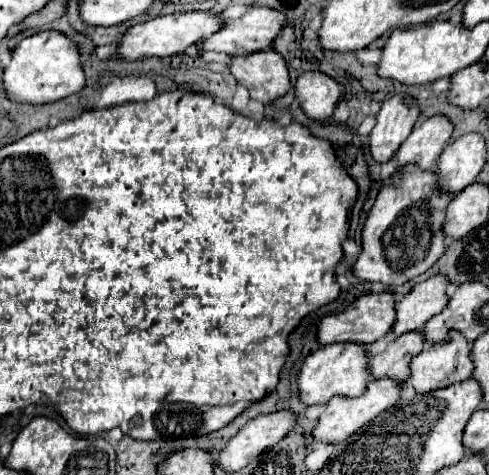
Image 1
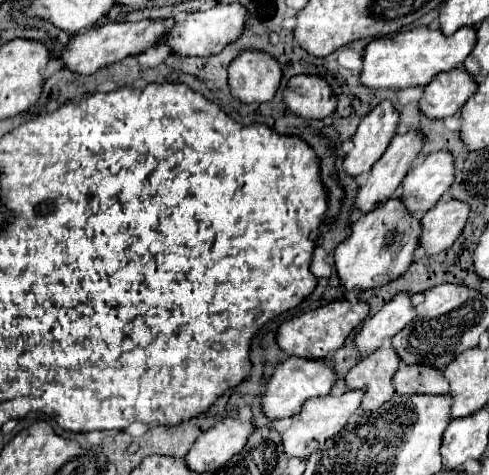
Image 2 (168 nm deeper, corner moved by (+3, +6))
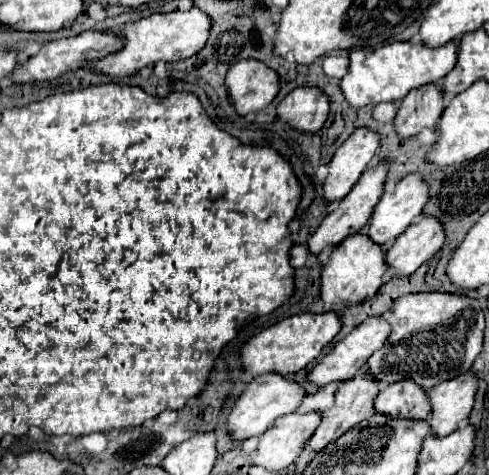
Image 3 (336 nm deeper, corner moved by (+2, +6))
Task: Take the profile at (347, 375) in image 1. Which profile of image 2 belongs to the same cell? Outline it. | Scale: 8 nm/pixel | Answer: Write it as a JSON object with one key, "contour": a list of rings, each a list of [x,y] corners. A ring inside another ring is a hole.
{"contour":[[[289,356],[285,362],[281,362],[277,366],[277,370],[273,372],[273,376],[269,378],[267,390],[263,392],[263,400],[261,400],[263,412],[269,418],[273,418],[273,420],[293,416],[295,412],[299,412],[303,408],[305,400],[317,398],[317,396],[327,396],[331,392],[331,388],[333,388],[335,382],[337,382],[337,372],[325,360]]]}

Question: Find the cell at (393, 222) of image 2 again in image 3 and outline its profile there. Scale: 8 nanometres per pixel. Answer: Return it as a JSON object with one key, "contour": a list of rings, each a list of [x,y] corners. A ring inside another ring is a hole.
{"contour":[[[354,234],[346,238],[338,248],[334,248],[326,268],[322,270],[320,298],[324,302],[324,310],[342,312],[344,306],[370,300],[376,294],[376,290],[382,286],[384,274],[386,274],[386,262],[384,262],[382,246],[374,246],[374,242],[366,242],[364,234],[362,236]]]}

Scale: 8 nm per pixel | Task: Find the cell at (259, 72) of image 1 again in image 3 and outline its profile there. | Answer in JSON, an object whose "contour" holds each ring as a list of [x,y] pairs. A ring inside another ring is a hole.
{"contour":[[[258,60],[236,62],[226,76],[228,96],[240,116],[266,108],[278,94],[278,74]]]}

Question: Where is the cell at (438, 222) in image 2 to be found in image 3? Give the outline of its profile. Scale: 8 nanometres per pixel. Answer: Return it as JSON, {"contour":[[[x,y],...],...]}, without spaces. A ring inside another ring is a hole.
{"contour":[[[420,216],[416,222],[410,224],[408,230],[402,232],[402,236],[398,236],[394,240],[394,244],[388,246],[386,250],[386,266],[390,270],[394,270],[394,276],[410,276],[414,274],[426,260],[430,260],[444,244],[444,230],[442,230],[442,224],[436,220],[436,218],[426,218],[426,216]]]}

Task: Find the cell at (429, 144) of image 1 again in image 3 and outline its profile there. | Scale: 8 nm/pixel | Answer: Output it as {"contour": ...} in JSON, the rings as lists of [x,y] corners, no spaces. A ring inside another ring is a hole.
{"contour":[[[384,162],[376,164],[370,172],[362,174],[362,178],[354,184],[354,188],[346,194],[346,198],[342,198],[336,204],[336,208],[322,220],[322,224],[318,226],[318,230],[306,240],[308,250],[312,254],[320,254],[322,248],[326,248],[326,246],[338,246],[344,238],[362,232],[366,228],[366,218],[370,218],[370,210],[378,204],[378,198],[382,196],[384,178],[386,178],[386,164]]]}

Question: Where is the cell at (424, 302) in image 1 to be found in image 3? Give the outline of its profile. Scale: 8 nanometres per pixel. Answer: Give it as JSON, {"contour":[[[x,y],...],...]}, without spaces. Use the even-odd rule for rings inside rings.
{"contour":[[[370,318],[366,322],[362,322],[362,326],[356,326],[346,338],[342,338],[334,348],[332,352],[328,352],[320,362],[316,362],[308,374],[306,374],[306,380],[310,384],[314,384],[316,388],[324,388],[328,384],[334,384],[334,382],[346,382],[346,380],[352,380],[362,364],[366,362],[366,358],[370,358],[384,342],[386,338],[390,336],[390,324],[384,320],[384,318]]]}

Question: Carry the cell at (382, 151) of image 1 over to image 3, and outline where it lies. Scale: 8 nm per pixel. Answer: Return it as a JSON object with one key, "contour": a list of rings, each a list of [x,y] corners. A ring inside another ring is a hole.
{"contour":[[[358,128],[352,132],[328,164],[328,176],[324,180],[324,198],[328,202],[342,200],[352,190],[366,164],[376,156],[378,146],[378,134],[372,130]]]}

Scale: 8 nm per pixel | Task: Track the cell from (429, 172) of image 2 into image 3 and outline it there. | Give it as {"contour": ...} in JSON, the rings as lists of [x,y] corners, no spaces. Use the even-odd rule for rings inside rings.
{"contour":[[[406,176],[402,178],[392,192],[386,192],[380,202],[376,204],[370,220],[368,220],[368,228],[366,228],[366,234],[372,242],[380,244],[380,246],[388,246],[392,244],[408,226],[410,222],[414,222],[420,214],[422,214],[422,206],[426,204],[426,198],[428,198],[428,190],[426,190],[426,184],[416,176]]]}

